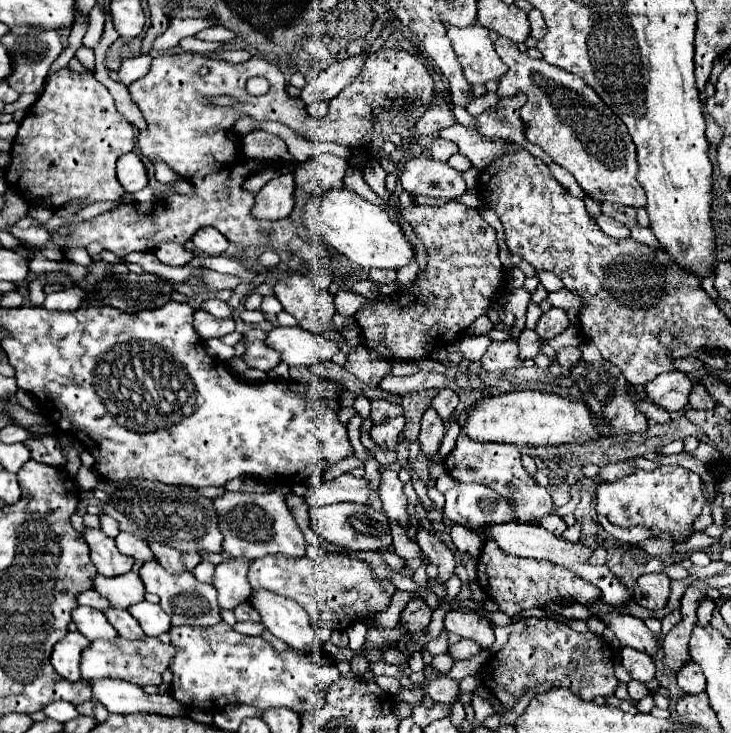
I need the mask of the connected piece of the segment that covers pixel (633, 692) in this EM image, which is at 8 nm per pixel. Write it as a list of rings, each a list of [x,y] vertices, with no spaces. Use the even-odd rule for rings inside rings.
[[[630,680],[630,682],[628,682],[628,692],[630,692],[630,696],[632,696],[634,700],[642,700],[644,696],[650,694],[650,690],[646,688],[646,684],[636,682],[636,680]]]

